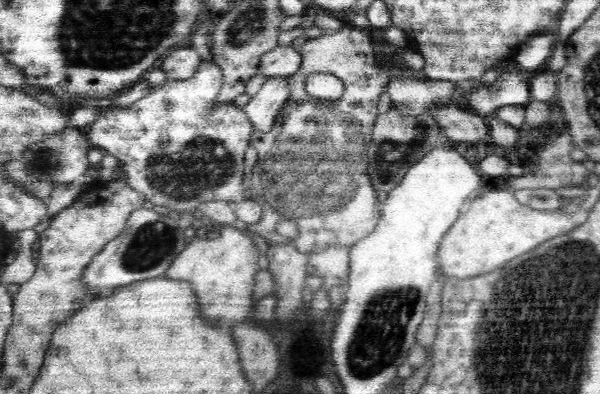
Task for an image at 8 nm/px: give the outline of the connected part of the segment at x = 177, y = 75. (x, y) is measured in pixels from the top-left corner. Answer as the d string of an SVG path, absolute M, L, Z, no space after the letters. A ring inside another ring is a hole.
M181 45L171 49L164 57L160 67L169 80L189 79L200 66L201 56L193 47Z

